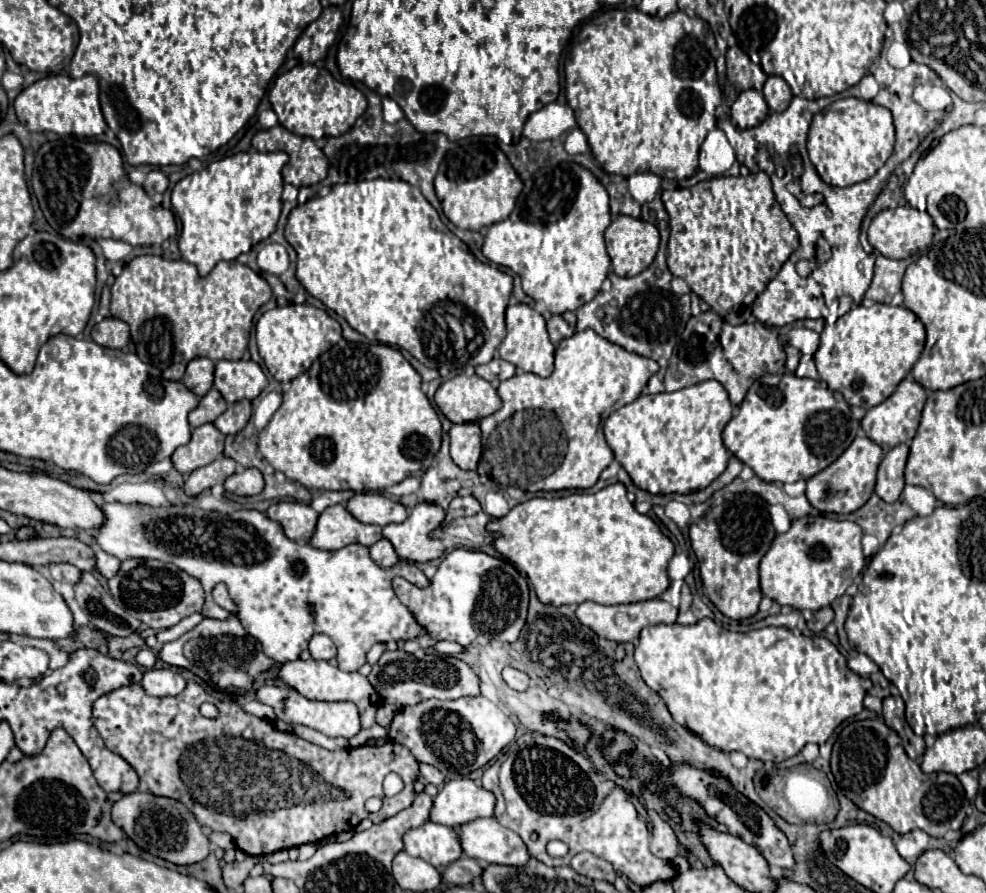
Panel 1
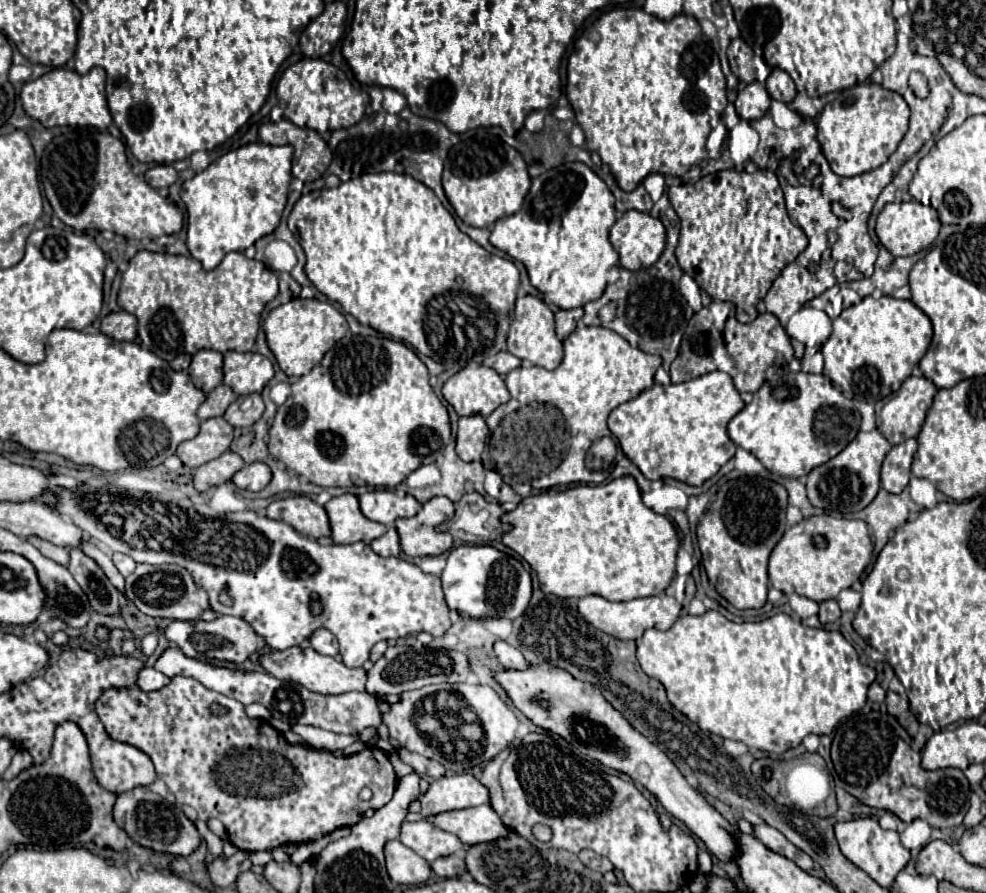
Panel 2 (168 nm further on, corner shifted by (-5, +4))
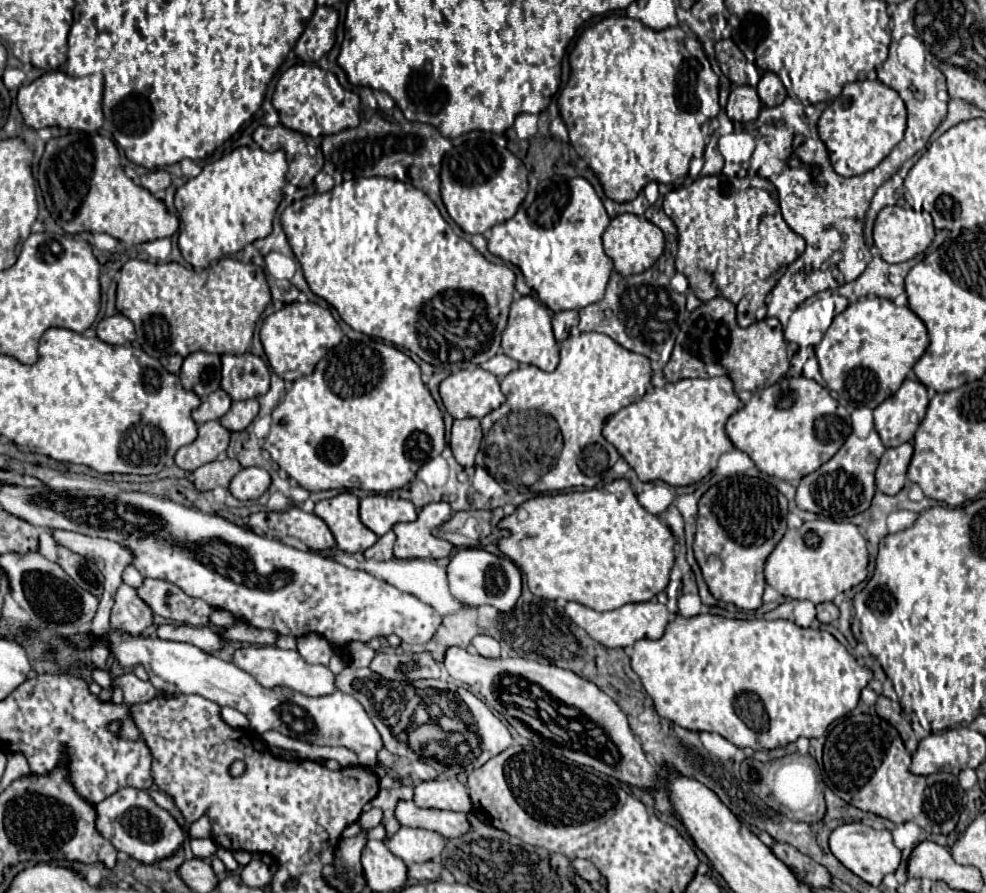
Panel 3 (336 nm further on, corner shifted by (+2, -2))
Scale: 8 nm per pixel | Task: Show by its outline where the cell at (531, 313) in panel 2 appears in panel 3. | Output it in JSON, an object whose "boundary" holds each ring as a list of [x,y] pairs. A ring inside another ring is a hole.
{"boundary":[[[524,295],[518,301],[512,303],[510,307],[510,317],[508,317],[508,327],[502,333],[502,351],[516,359],[518,363],[528,363],[536,365],[544,371],[554,371],[558,365],[558,343],[552,333],[552,321],[546,305],[538,303],[534,297]]]}

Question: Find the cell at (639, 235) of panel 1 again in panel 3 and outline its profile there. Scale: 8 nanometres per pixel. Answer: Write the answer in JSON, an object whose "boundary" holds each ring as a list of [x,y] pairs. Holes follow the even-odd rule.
{"boundary":[[[622,213],[616,219],[612,219],[602,239],[604,239],[604,251],[614,261],[614,269],[620,275],[634,275],[650,269],[664,253],[664,245],[666,245],[660,227],[650,223],[646,217],[638,217],[632,213]]]}

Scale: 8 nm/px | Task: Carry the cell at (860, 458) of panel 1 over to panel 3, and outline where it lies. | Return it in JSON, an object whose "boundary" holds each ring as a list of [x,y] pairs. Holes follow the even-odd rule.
{"boundary":[[[870,431],[870,435],[864,439],[860,439],[852,433],[828,463],[824,463],[814,473],[800,479],[800,485],[796,491],[798,507],[804,511],[812,511],[818,517],[834,519],[834,521],[854,517],[854,515],[866,511],[870,507],[874,491],[876,491],[874,471],[876,471],[878,461],[884,451],[886,451],[886,447],[882,445],[876,431]]]}

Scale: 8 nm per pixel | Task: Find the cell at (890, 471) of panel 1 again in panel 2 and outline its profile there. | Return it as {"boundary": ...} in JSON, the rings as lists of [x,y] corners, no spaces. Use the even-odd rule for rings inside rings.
{"boundary":[[[907,439],[901,445],[895,445],[885,461],[883,461],[883,469],[881,469],[881,485],[883,489],[887,489],[889,493],[901,493],[911,477],[911,461],[913,455],[917,451],[917,441],[915,439]]]}

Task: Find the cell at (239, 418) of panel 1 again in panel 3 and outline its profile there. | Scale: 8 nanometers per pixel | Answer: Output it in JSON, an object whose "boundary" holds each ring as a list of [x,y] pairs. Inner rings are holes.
{"boundary":[[[246,399],[246,401],[234,401],[230,411],[220,419],[220,423],[228,431],[244,431],[258,415],[258,401]]]}

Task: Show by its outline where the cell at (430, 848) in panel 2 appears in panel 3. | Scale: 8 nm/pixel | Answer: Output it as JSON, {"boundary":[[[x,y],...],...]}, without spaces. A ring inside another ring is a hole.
{"boundary":[[[400,827],[386,845],[404,863],[424,863],[440,857],[444,837],[426,829]]]}

